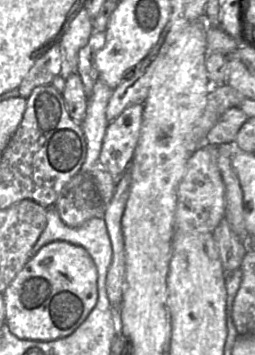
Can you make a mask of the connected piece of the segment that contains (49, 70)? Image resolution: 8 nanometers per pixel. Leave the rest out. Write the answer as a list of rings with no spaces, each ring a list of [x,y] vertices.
[[[59,43],[40,56],[18,87],[21,97],[27,99],[33,89],[51,84],[55,76],[63,74],[63,58]]]

